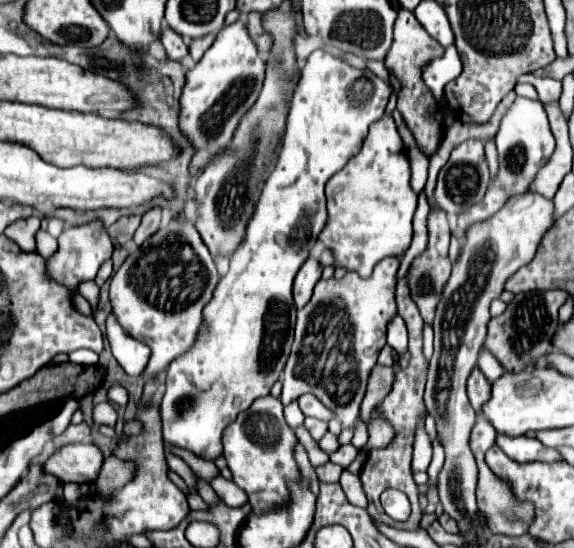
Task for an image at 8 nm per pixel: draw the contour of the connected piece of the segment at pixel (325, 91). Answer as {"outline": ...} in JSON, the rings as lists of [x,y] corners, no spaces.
{"outline":[[[314,50],[308,56],[292,96],[276,166],[264,182],[256,212],[246,230],[246,238],[230,258],[228,274],[220,278],[212,300],[204,306],[204,322],[208,324],[208,332],[200,332],[200,340],[168,366],[166,392],[160,404],[164,442],[184,448],[202,460],[214,462],[222,456],[224,428],[232,424],[240,412],[248,410],[256,398],[270,394],[272,384],[284,370],[292,346],[292,328],[296,322],[292,282],[326,224],[324,186],[332,174],[346,166],[350,156],[358,154],[370,124],[384,116],[388,96],[388,84],[382,82],[374,72],[352,68],[340,58],[322,50]]]}

